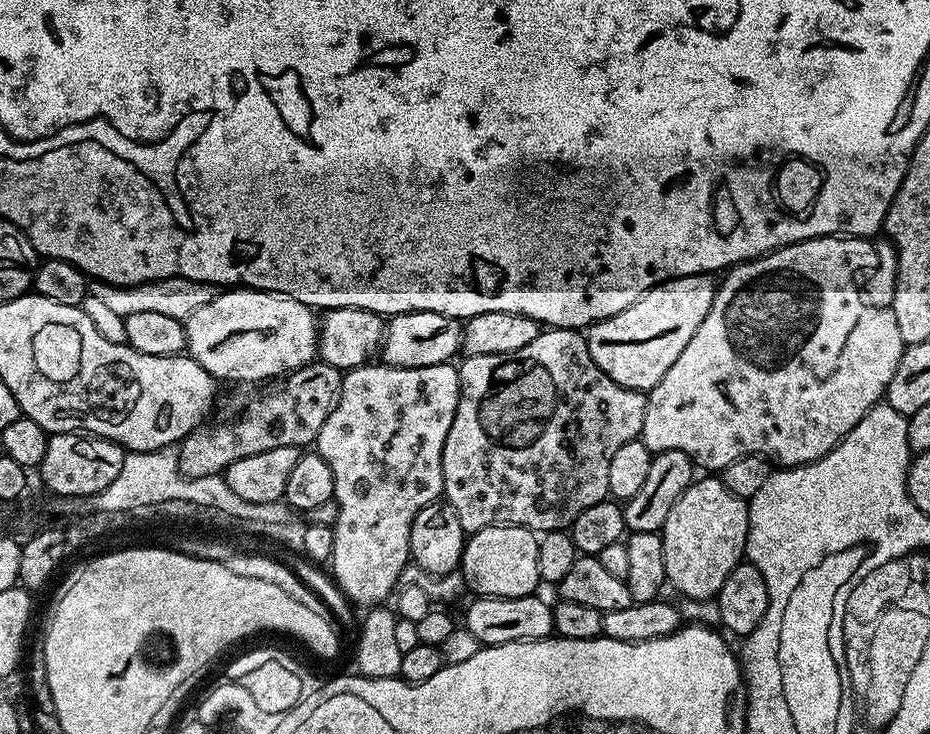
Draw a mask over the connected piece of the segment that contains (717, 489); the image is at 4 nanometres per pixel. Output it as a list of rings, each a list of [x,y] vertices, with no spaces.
[[[712,474],[693,479],[682,498],[674,502],[670,518],[662,529],[666,580],[689,600],[711,600],[722,590],[722,582],[730,578],[730,570],[745,559],[748,547],[748,506],[730,490],[723,479]]]

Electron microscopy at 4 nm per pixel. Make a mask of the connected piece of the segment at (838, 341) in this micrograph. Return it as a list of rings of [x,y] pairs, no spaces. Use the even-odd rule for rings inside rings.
[[[840,234],[835,236],[818,236],[814,240],[803,240],[797,244],[788,244],[784,248],[776,249],[775,252],[768,252],[764,256],[759,256],[756,260],[745,260],[743,264],[734,264],[731,268],[727,269],[723,273],[724,280],[722,276],[722,279],[717,283],[714,302],[710,306],[710,314],[706,314],[706,318],[702,318],[702,326],[698,326],[698,330],[694,330],[694,338],[690,338],[690,342],[686,342],[686,350],[682,350],[682,354],[678,354],[674,366],[670,366],[670,370],[666,370],[666,374],[662,374],[662,382],[658,382],[658,386],[654,386],[651,392],[647,393],[646,422],[642,426],[639,439],[644,441],[645,446],[653,454],[665,452],[666,450],[682,450],[682,454],[689,456],[699,467],[701,464],[704,470],[723,470],[726,466],[730,466],[730,462],[734,462],[734,458],[742,458],[743,456],[763,456],[765,460],[780,468],[798,468],[801,464],[812,464],[815,460],[821,460],[824,456],[827,456],[830,450],[838,447],[846,438],[846,434],[850,434],[850,430],[854,430],[854,426],[858,426],[858,422],[862,422],[862,418],[866,413],[875,404],[881,403],[885,399],[888,387],[890,386],[890,378],[894,378],[894,370],[898,370],[898,362],[902,358],[906,347],[901,337],[901,331],[898,330],[898,318],[894,318],[891,307],[876,308],[874,305],[868,304],[864,300],[864,293],[858,280],[856,284],[856,271],[859,268],[866,267],[867,264],[869,267],[876,263],[876,254],[873,245],[873,241],[868,238],[845,238]]]

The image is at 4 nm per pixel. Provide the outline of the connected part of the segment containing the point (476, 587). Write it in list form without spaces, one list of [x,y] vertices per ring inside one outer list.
[[[495,524],[471,533],[465,539],[458,569],[464,578],[465,589],[469,593],[476,592],[472,594],[477,597],[497,596],[503,600],[533,595],[536,587],[542,584],[538,574],[539,545],[537,533],[517,524]]]

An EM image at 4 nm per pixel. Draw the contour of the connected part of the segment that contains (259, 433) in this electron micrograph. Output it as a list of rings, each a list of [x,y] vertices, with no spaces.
[[[313,362],[261,387],[261,392],[223,397],[215,405],[214,418],[194,429],[175,449],[178,470],[186,478],[210,478],[223,474],[238,458],[250,458],[250,454],[278,450],[278,446],[303,449],[315,445],[322,422],[336,404],[341,375],[341,369]]]

